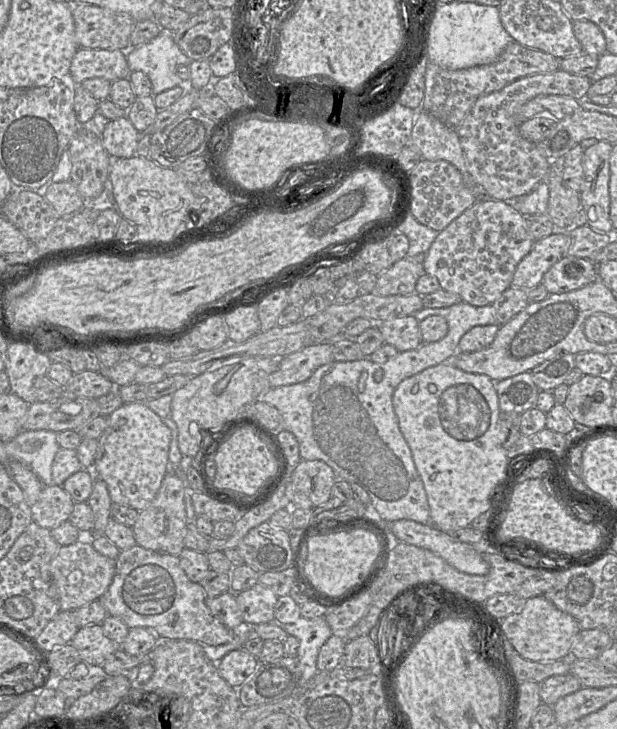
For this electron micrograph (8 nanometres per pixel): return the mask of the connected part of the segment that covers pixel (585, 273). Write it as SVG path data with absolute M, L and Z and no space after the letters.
M565 256L545 273L542 285L550 294L557 294L580 289L597 279L597 265L592 260Z

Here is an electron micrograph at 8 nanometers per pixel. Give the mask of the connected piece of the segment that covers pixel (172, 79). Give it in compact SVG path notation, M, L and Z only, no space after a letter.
M163 30L148 43L128 49L126 57L130 71L141 71L150 79L153 96L176 86L183 85L181 78L176 75L176 67L190 66L192 62L174 41L173 33Z

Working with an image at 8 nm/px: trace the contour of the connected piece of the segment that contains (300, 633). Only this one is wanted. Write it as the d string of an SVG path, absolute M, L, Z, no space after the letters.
M301 616L295 623L292 623L292 624L284 624L276 621L274 618L274 622L268 622L268 623L275 623L279 627L281 627L283 630L285 630L288 635L292 635L299 640L300 644L299 644L299 649L297 651L297 661L299 662L300 669L301 669L300 685L305 684L310 678L312 678L317 673L318 671L317 658L318 658L319 650L323 646L323 644L327 641L327 639L332 635L332 630L328 625L325 617L320 616L317 618L307 619Z

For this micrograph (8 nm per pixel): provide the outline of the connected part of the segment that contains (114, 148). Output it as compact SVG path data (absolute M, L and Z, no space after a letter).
M127 117L110 120L100 135L111 157L130 158L136 154L140 133Z

